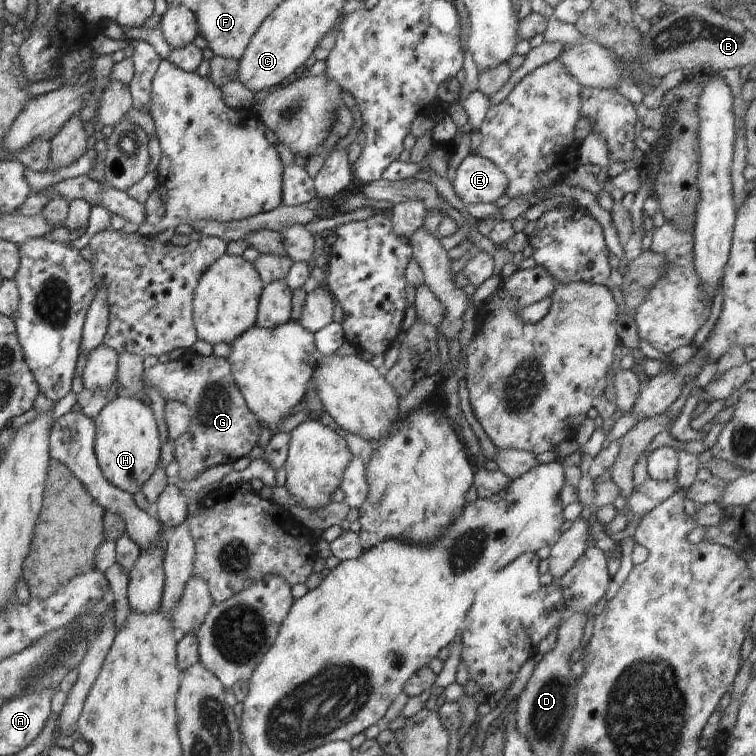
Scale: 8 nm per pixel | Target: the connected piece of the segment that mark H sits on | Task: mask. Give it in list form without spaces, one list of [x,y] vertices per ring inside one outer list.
[[[117,397],[107,403],[97,418],[94,452],[106,481],[131,495],[140,491],[156,470],[160,456],[160,433],[149,403],[132,397]]]

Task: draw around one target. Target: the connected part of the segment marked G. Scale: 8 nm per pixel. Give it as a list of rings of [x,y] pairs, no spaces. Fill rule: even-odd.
[[[190,352],[174,361],[168,361],[164,364],[158,362],[149,369],[144,368],[143,383],[145,388],[148,384],[158,388],[166,403],[180,401],[192,412],[190,430],[175,443],[175,461],[180,467],[180,480],[189,481],[197,478],[196,476],[200,476],[200,473],[208,472],[209,468],[216,468],[218,464],[231,464],[238,458],[248,456],[252,448],[260,446],[260,424],[253,412],[247,407],[226,357],[222,358],[214,354],[204,356]]]

